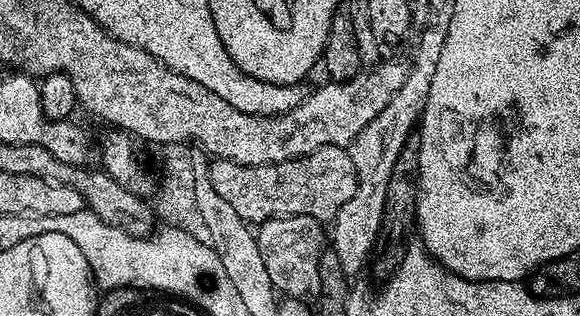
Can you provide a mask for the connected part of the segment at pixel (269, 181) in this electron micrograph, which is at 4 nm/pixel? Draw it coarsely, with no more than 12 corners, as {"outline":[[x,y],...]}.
{"outline":[[347,148],[280,164],[217,158],[212,186],[247,223],[331,222],[358,184]]}

